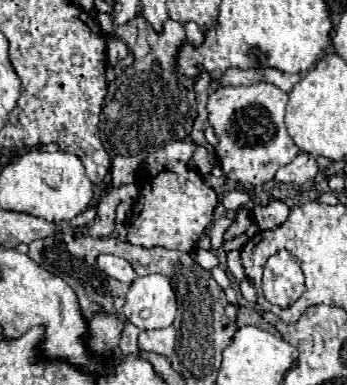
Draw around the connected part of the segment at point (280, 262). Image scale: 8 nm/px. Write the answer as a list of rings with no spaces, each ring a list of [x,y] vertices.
[[[279,251],[265,263],[263,273],[263,295],[267,301],[281,309],[293,305],[303,295],[303,273],[295,257],[287,251]]]

